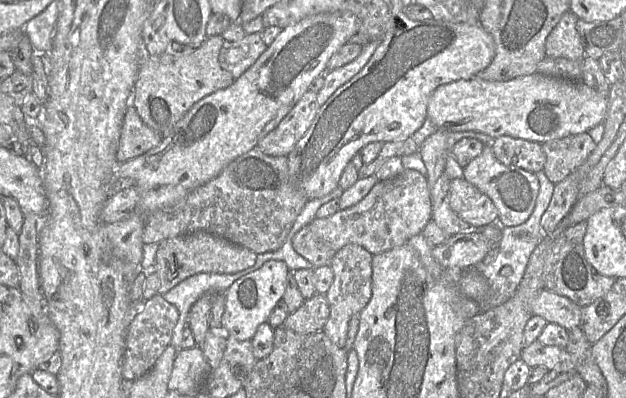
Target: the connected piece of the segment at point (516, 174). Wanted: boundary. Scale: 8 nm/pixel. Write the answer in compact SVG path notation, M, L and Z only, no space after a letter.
M490 144L484 145L482 152L463 168L463 178L492 200L498 210L497 223L502 227L524 223L534 209L539 192L536 174L500 163Z

